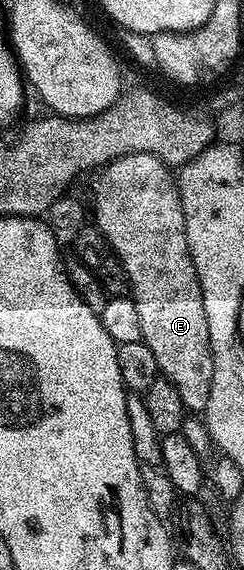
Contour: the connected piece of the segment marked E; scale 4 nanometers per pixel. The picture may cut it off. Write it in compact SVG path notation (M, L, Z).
M133 153L114 159L98 172L95 179L94 226L107 239L107 246L119 259L127 274L130 298L135 300L141 317L141 333L145 345L149 345L153 357L157 357L160 376L168 379L177 389L184 408L188 412L201 413L209 401L209 389L213 389L213 353L209 341L209 321L205 317L205 301L197 277L197 269L191 260L185 213L181 209L179 188L168 164L156 155Z

